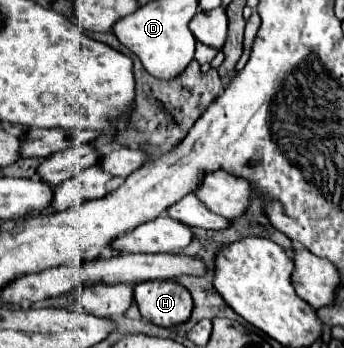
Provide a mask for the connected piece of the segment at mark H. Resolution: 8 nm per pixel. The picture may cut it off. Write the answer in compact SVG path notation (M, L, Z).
M147 281L133 287L135 303L143 317L159 327L171 327L187 321L193 309L189 291L177 281Z

